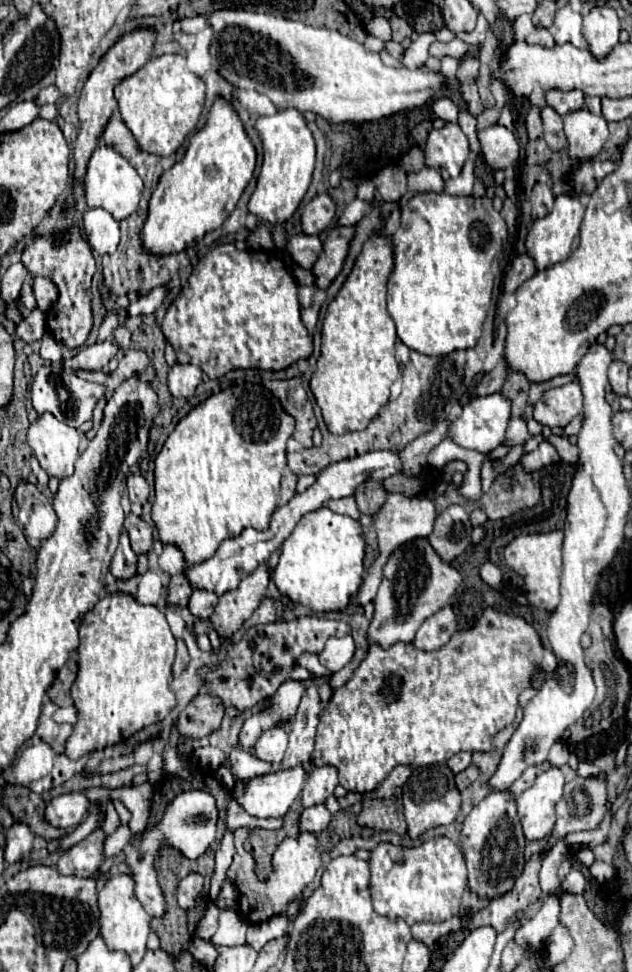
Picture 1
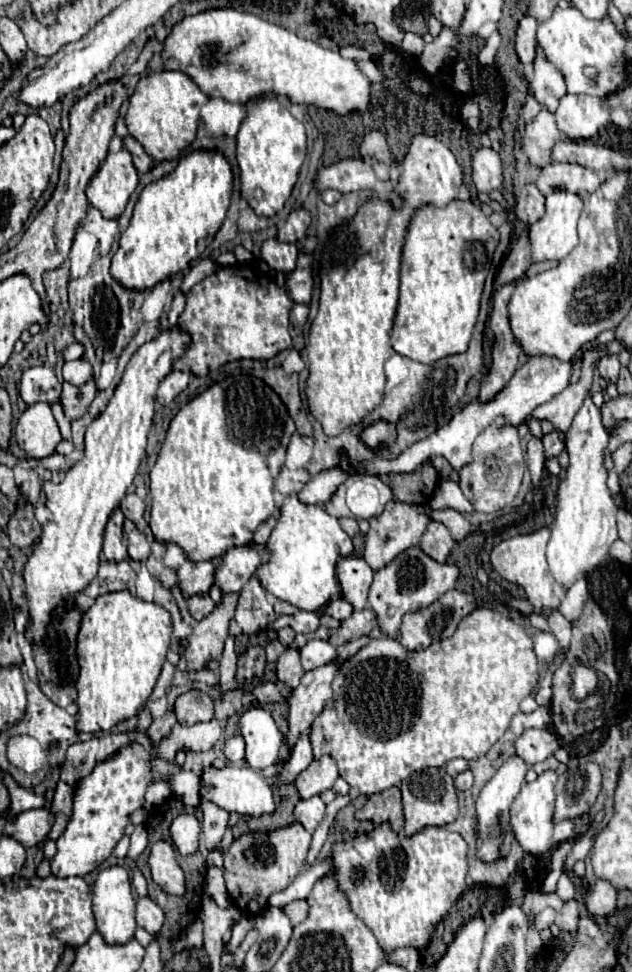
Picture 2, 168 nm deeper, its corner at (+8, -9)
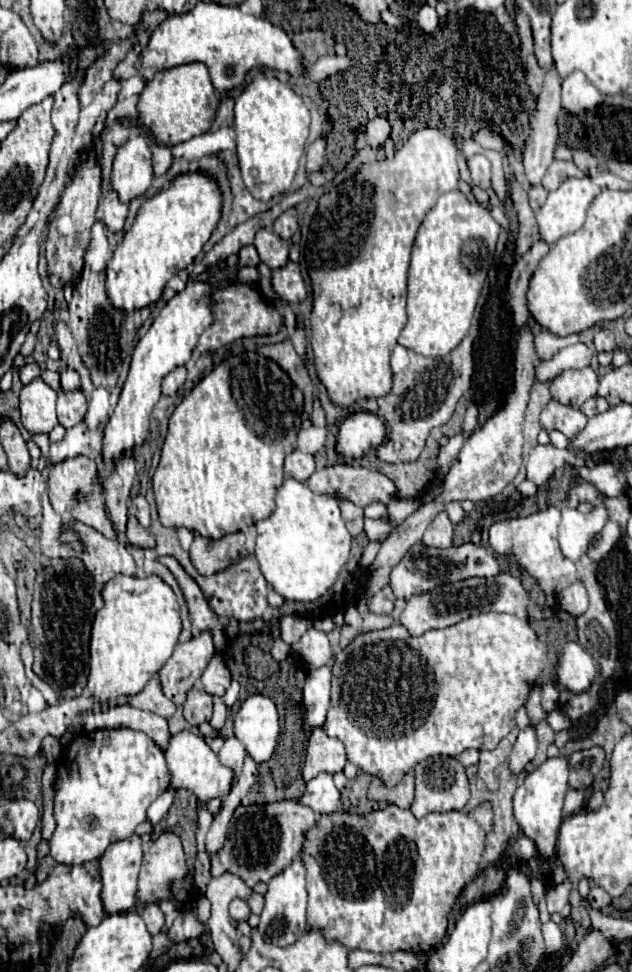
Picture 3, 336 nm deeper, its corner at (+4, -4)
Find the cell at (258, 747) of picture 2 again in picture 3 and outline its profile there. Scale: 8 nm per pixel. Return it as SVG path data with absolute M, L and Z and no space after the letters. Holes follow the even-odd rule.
M260 693L250 695L234 717L234 735L256 763L268 761L280 735L280 721L274 701Z

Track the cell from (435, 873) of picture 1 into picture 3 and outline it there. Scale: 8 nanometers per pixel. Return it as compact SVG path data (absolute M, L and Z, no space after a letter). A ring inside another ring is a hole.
M480 803L478 807L470 809L468 813L462 811L446 811L446 813L428 813L420 821L412 815L410 809L400 809L396 805L388 805L386 809L372 811L368 815L356 815L348 811L326 813L304 833L304 847L302 847L302 863L306 867L306 889L308 889L308 929L320 931L326 941L338 941L346 949L364 949L372 953L386 953L386 951L412 951L412 953L428 953L434 945L440 945L446 937L448 927L448 913L460 895L460 891L476 877L480 869L480 859L486 845L486 835L492 829L492 805Z

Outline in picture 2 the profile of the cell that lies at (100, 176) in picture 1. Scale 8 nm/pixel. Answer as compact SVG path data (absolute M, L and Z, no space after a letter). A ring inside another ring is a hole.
M126 150L108 154L86 186L88 202L102 212L104 218L116 220L126 208L126 200L138 186L138 174Z

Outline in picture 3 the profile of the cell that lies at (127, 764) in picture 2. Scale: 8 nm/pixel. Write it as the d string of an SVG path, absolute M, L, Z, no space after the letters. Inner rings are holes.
M118 727L82 731L68 745L64 745L60 759L56 761L56 787L54 787L54 819L56 829L50 839L50 855L64 865L82 865L98 859L112 841L130 837L142 821L150 803L162 795L170 785L170 773L162 749L142 731Z

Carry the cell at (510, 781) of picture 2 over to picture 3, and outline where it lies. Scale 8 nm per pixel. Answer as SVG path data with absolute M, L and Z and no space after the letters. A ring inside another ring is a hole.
M528 725L526 729L520 729L514 749L512 749L512 755L510 755L510 769L514 773L520 773L526 767L526 763L530 763L534 759L536 745L538 745L536 729L532 725Z

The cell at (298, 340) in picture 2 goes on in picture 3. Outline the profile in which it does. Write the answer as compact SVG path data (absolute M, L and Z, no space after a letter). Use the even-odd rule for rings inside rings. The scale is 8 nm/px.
M298 321L298 329L296 329L294 335L292 335L292 343L294 343L294 347L296 347L296 353L304 359L304 357L306 357L306 337L304 337L304 329L302 329L300 321Z

